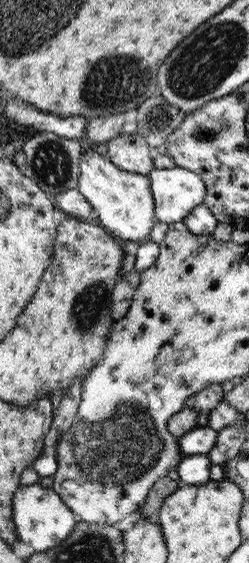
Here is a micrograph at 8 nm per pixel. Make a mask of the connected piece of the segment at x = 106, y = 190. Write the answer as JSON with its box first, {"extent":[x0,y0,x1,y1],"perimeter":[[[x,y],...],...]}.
{"extent":[77,147,154,242],"perimeter":[[[91,147],[84,148],[79,163],[79,182],[77,188],[90,202],[92,209],[98,213],[96,221],[104,229],[123,241],[142,242],[148,240],[154,223],[154,198],[151,181],[142,174],[122,171],[108,157],[95,153]]]}

